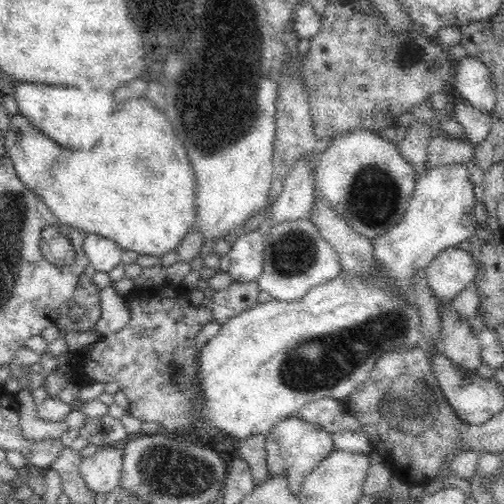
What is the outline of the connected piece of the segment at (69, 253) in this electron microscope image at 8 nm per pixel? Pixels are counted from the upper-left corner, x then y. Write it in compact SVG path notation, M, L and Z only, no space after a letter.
M48 227L42 235L41 253L52 265L64 268L74 265L76 253L70 239L56 227Z

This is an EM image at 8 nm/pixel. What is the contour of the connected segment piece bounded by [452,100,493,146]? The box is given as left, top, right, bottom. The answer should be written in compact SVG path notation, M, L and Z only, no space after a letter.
M464 100L455 104L452 116L460 122L460 126L464 126L468 140L476 146L481 143L492 130L493 118L490 113L482 112Z

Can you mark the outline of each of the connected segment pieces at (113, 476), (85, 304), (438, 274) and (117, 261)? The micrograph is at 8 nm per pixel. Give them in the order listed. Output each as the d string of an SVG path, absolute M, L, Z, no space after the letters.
M117 446L100 448L79 466L86 486L98 494L108 494L120 484L125 452Z
M84 273L78 278L73 304L82 307L84 315L72 319L68 312L62 313L58 320L60 329L74 333L90 333L90 330L96 328L102 318L101 295L100 289Z
M458 247L440 252L426 268L434 299L444 304L449 304L474 283L478 274L478 264L473 254Z
M87 234L83 240L84 252L88 255L96 272L109 274L117 266L122 266L122 249L111 240Z

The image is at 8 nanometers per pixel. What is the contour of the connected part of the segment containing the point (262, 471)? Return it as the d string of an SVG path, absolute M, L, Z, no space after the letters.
M250 434L240 439L236 457L245 460L251 468L255 485L270 475L267 467L267 434Z

